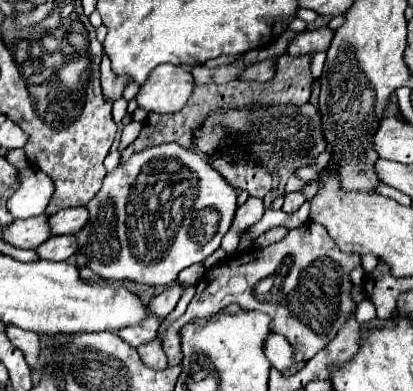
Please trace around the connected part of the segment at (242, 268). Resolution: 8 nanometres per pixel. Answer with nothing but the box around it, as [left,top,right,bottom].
[163,221,361,365]

